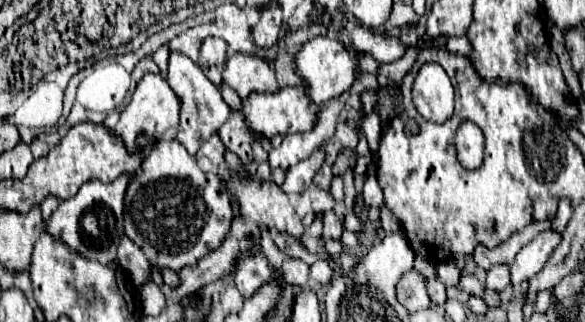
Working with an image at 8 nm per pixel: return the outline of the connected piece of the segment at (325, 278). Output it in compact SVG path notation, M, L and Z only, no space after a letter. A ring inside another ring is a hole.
M318 260L318 262L314 262L314 264L310 266L311 279L326 284L326 282L330 282L330 276L332 276L332 268L330 268L328 262Z

